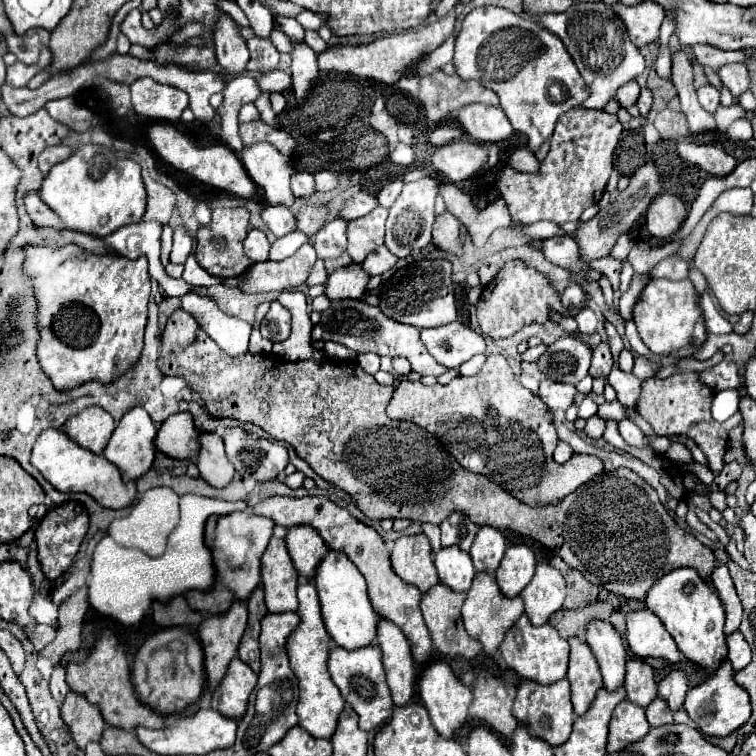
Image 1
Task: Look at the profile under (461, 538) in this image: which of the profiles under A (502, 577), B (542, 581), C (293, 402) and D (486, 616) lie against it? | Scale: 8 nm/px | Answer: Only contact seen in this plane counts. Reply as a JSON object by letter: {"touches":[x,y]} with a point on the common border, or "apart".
{"A":"apart","B":"apart","C":{"touches":[463,513]},"D":"apart"}

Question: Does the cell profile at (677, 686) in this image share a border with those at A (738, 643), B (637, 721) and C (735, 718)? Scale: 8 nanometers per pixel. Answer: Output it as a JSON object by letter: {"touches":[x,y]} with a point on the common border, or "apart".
{"A":"apart","B":"apart","C":{"touches":[684,698]}}

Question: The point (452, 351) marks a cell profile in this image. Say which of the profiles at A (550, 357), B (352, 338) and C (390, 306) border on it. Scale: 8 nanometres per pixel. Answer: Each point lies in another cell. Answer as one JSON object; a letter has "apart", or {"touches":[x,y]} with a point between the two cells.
{"A":"apart","B":{"touches":[429,352]},"C":{"touches":[437,327]}}

